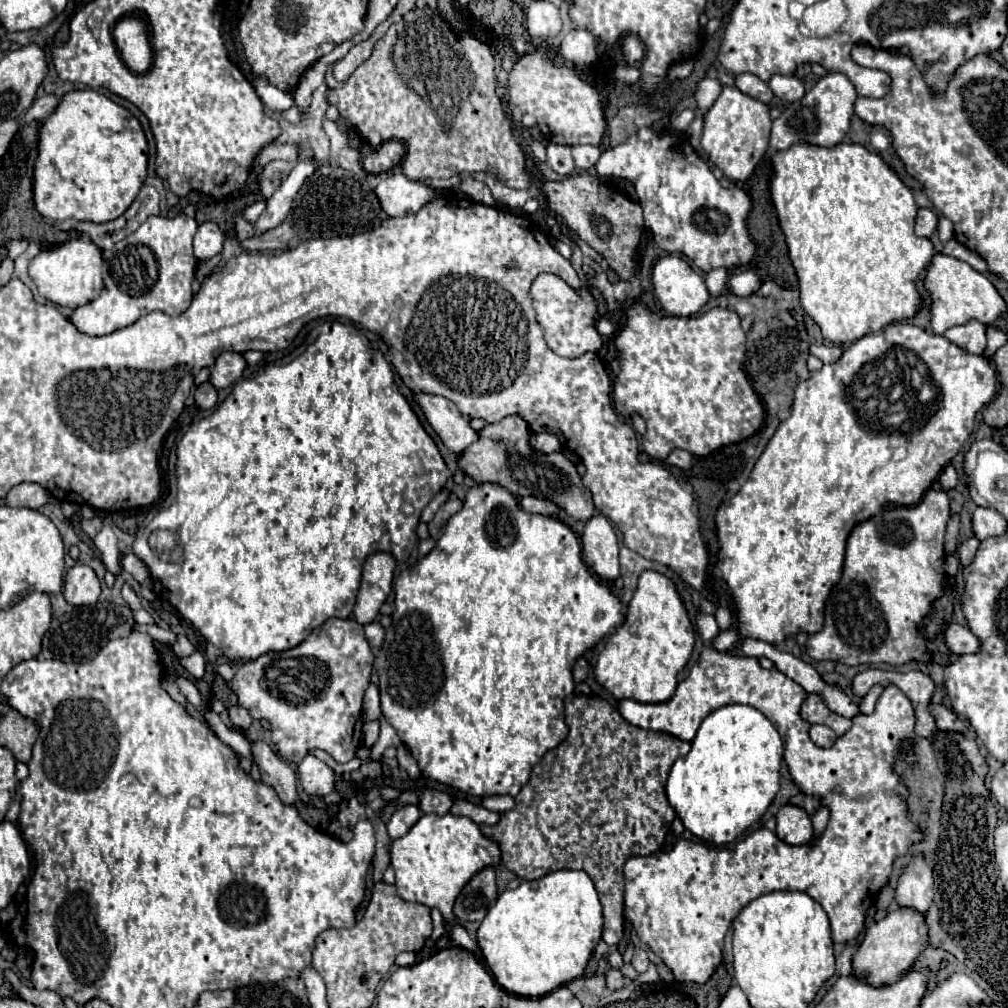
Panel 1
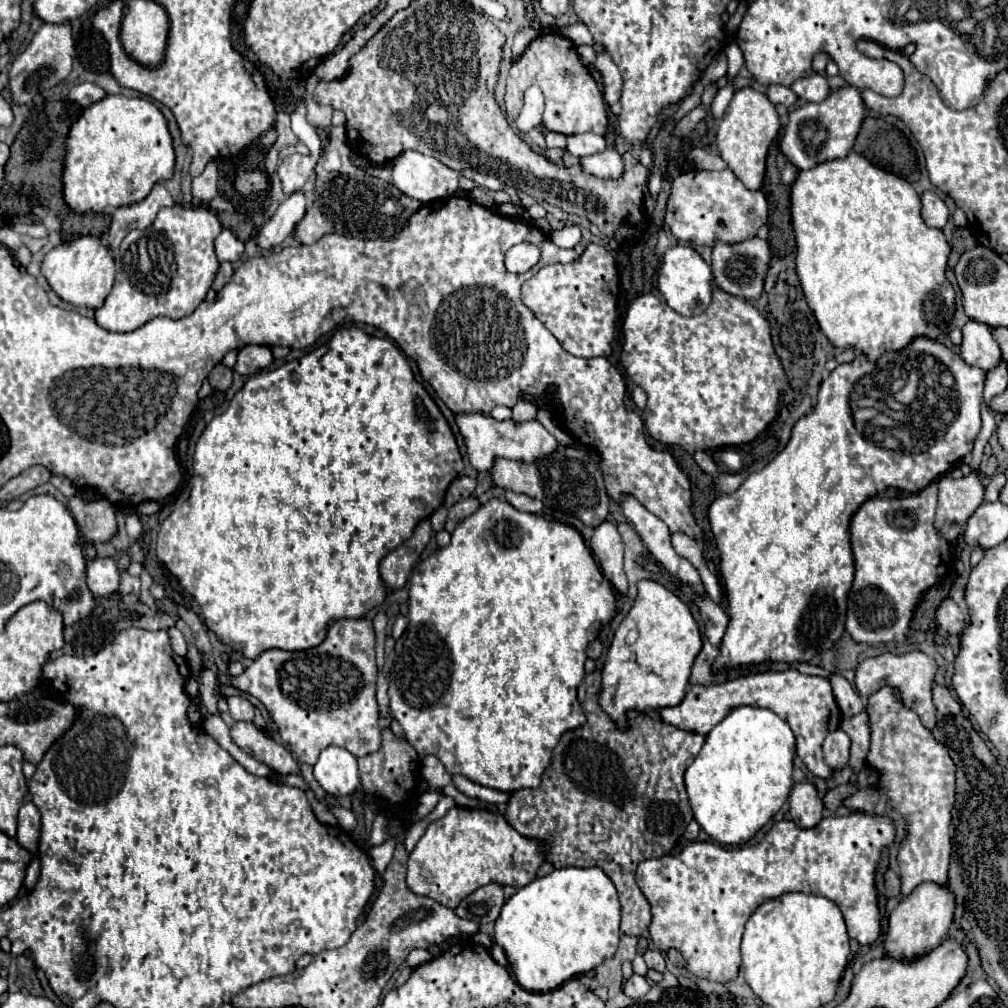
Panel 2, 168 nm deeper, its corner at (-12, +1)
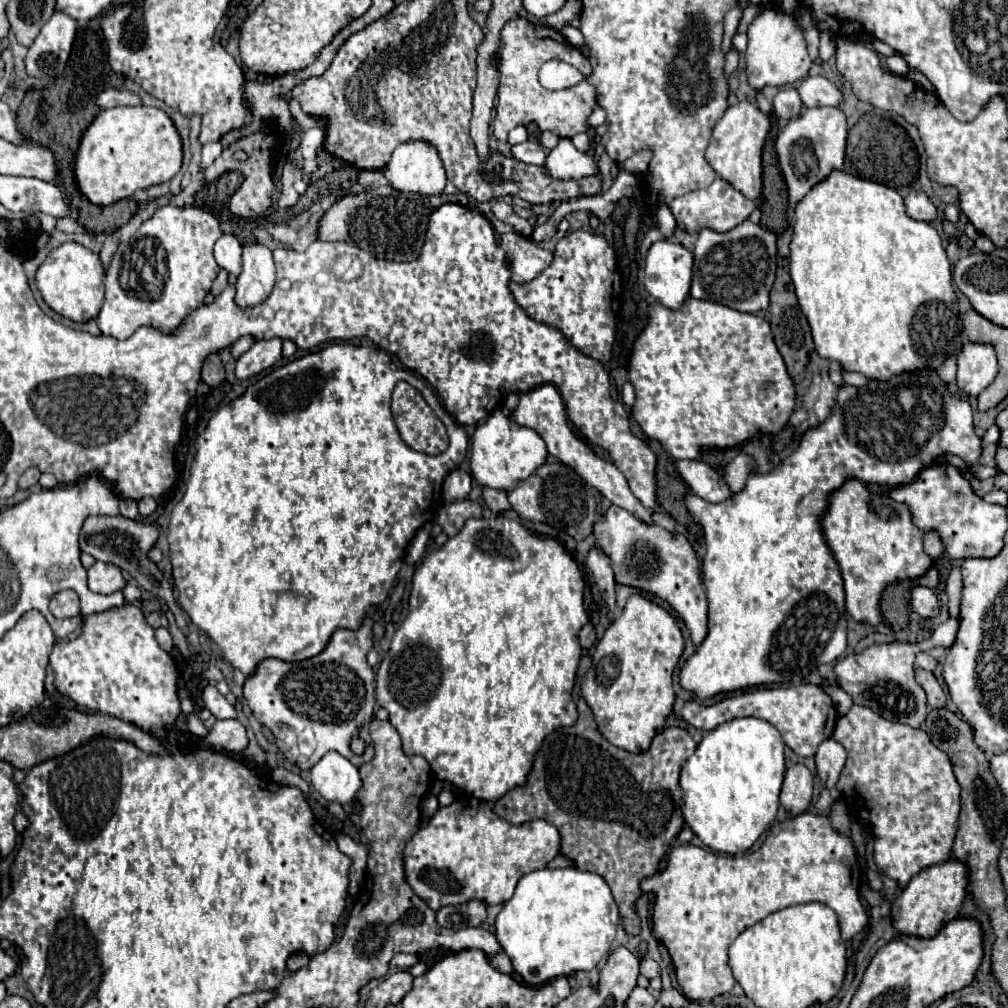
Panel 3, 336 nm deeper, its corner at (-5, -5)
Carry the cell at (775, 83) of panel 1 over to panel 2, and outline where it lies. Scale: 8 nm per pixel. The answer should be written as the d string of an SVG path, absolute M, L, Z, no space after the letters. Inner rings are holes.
M813 73L813 75L809 75L809 77L803 77L803 79L795 81L795 83L791 85L791 89L793 89L801 99L805 99L805 101L815 101L815 103L823 101L823 99L831 93L831 87L829 87L829 83L827 83L827 77L823 77L823 75L819 75L819 73Z

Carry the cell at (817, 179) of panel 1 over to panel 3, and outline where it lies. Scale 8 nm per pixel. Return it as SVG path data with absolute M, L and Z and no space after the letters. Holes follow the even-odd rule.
M834 169L824 181L816 183L808 191L808 195L796 203L794 217L792 217L792 229L794 229L794 233L792 233L792 241L790 241L790 277L796 287L796 297L798 297L800 309L810 323L814 345L816 345L816 351L820 357L838 361L844 369L858 371L858 373L866 375L868 379L890 379L892 375L896 375L900 371L914 371L920 367L938 369L946 357L960 353L962 323L958 323L960 319L958 319L958 311L954 305L956 293L952 289L952 275L948 269L948 257L942 247L942 239L930 223L920 223L920 221L908 219L906 209L904 209L904 199L900 197L900 193L896 189L882 185L882 183L868 181L868 179L854 177L846 171Z

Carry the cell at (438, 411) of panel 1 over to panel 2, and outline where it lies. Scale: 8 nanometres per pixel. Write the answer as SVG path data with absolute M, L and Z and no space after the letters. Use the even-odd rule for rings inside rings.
M455 415L461 435L465 437L469 461L477 471L491 471L495 459L513 459L513 461L537 461L545 455L551 455L557 449L557 439L539 423L539 421L523 421L515 423L513 419L497 421L491 415Z

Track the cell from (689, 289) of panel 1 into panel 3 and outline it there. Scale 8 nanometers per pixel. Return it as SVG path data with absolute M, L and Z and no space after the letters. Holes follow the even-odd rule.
M672 241L654 243L646 255L646 279L644 279L646 291L652 297L656 297L664 307L680 309L684 301L690 297L692 267L694 267L694 255L680 243L672 243Z

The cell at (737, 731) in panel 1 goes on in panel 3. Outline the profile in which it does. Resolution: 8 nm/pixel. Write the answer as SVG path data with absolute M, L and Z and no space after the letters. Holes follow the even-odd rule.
M740 717L740 719L732 719L732 721L726 721L722 725L718 725L714 731L708 731L704 735L704 739L698 743L694 755L684 763L682 767L682 773L680 773L680 787L684 791L684 821L688 823L688 827L702 839L702 843L706 847L710 847L712 851L718 851L718 853L730 853L730 855L736 855L736 853L744 853L748 851L756 841L758 837L762 835L762 831L772 823L772 819L776 817L776 811L778 811L778 795L780 795L780 787L782 787L782 779L784 779L784 773L786 773L786 765L784 765L784 741L778 733L778 729L774 725L770 725L768 721L764 719L756 719L756 717Z

